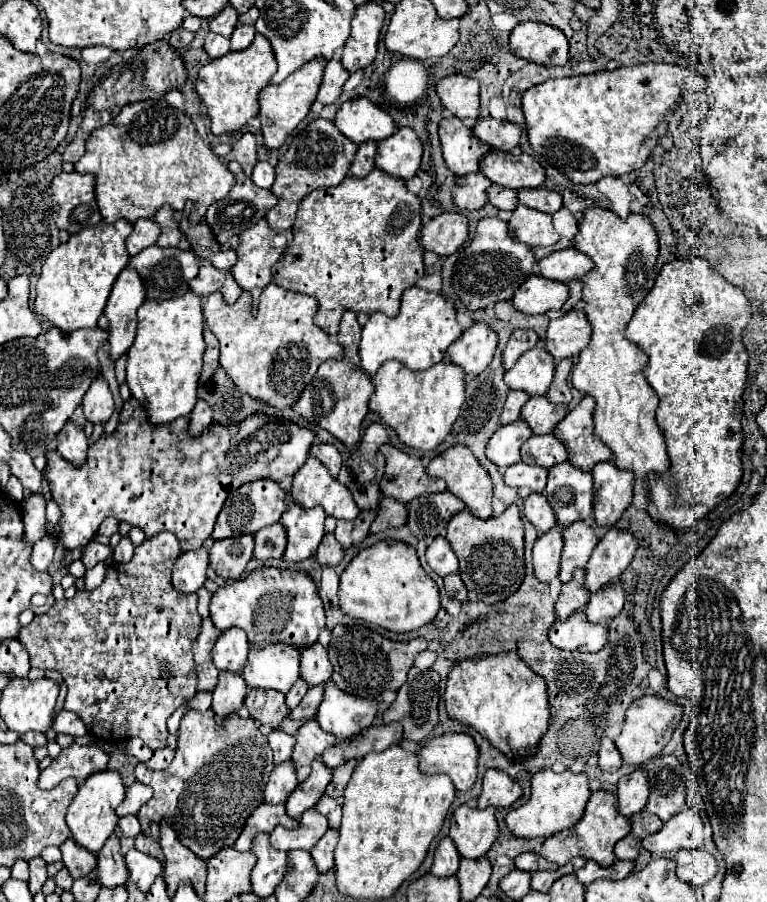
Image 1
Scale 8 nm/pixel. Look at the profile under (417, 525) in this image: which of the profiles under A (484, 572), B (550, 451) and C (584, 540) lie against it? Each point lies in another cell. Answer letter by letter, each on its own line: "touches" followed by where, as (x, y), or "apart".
A: touches (450, 518)
B: apart
C: apart

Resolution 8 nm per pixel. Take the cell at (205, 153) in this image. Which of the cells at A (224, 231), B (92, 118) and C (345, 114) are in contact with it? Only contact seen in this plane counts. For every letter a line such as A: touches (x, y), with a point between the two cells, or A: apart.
A: touches (227, 193)
B: touches (111, 120)
C: apart

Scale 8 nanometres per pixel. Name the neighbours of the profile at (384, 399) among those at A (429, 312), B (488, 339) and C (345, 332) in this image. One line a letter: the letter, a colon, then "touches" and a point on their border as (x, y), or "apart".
A: touches (407, 366)
B: touches (458, 365)
C: touches (371, 393)

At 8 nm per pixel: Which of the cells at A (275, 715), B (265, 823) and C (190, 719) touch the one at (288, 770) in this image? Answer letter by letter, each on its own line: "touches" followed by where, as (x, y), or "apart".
A: apart
B: touches (273, 803)
C: touches (266, 782)

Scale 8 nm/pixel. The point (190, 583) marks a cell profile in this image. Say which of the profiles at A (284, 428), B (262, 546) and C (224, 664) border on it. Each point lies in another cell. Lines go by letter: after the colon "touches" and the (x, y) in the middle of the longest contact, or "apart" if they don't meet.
A: touches (193, 549)
B: apart
C: apart

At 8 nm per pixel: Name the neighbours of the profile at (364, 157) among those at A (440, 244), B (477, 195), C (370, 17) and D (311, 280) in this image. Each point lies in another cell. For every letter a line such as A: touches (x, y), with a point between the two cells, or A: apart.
A: apart
B: apart
C: apart
D: touches (362, 176)

